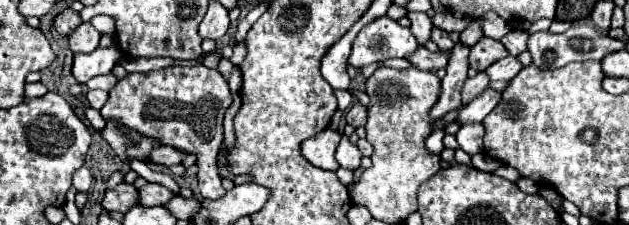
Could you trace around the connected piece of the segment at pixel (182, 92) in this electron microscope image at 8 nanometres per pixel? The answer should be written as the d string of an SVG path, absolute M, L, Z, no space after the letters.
M205 65L165 67L159 71L129 73L125 79L119 79L119 83L109 91L101 115L107 121L115 119L143 135L155 137L163 141L163 145L197 153L199 193L205 199L221 199L225 189L218 173L217 153L223 141L223 115L229 103L229 87L217 69L207 69Z

